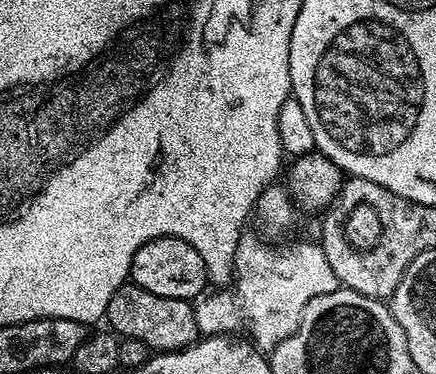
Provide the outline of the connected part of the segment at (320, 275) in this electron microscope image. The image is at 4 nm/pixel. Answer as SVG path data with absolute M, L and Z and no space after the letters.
M245 231L239 237L234 274L233 289L236 291L229 305L213 303L211 292L204 292L194 300L194 322L202 336L226 336L247 331L253 346L264 355L269 355L297 330L311 299L339 287L336 273L320 244L297 243L279 251L251 231Z

